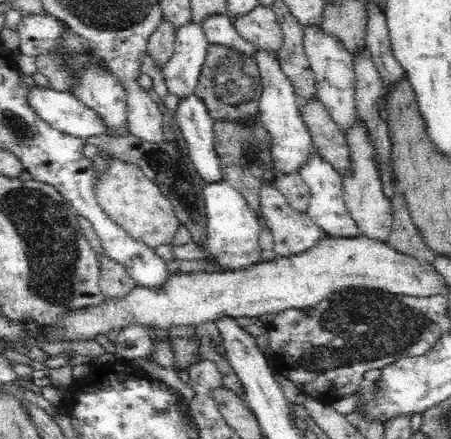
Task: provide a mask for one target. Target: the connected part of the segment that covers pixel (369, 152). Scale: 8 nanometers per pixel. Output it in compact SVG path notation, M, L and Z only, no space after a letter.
M358 119L356 125L346 132L345 137L346 143L348 143L350 148L353 165L353 172L343 177L345 206L358 225L361 234L368 238L386 241L392 230L393 212L391 203L384 195L384 187L382 187L380 173L378 173L378 165L374 161L374 156L376 156L374 155L374 147L370 143L366 126Z

